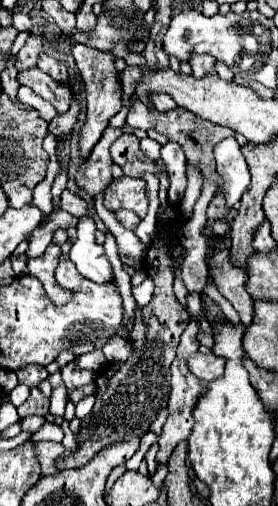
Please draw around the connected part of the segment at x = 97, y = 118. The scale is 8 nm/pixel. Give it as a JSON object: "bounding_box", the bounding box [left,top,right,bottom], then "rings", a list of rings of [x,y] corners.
{"bounding_box":[71,46,121,160],"rings":[[[75,46],[71,54],[85,84],[87,120],[81,126],[81,134],[79,134],[79,154],[81,160],[87,160],[93,146],[99,142],[103,130],[109,126],[109,120],[121,110],[121,84],[119,84],[119,74],[115,72],[115,58],[111,58],[111,54],[99,54],[99,50],[91,50],[89,46]]]}

